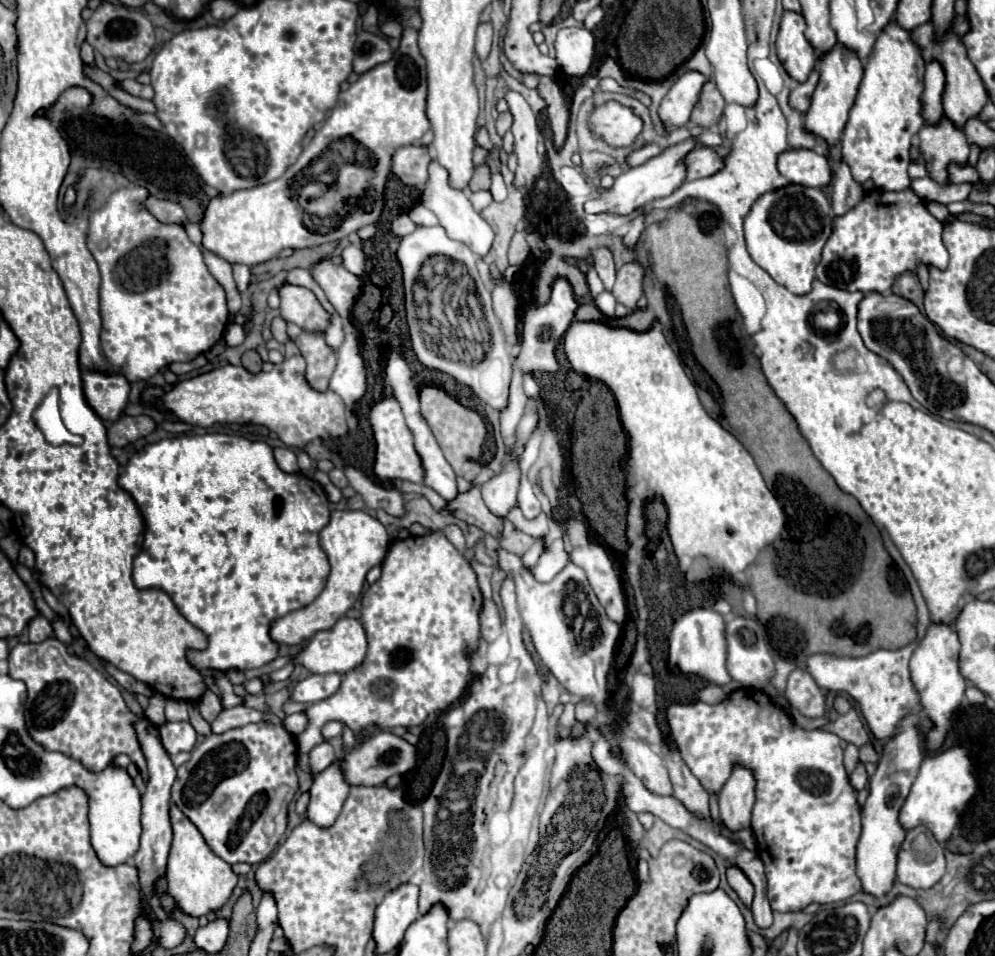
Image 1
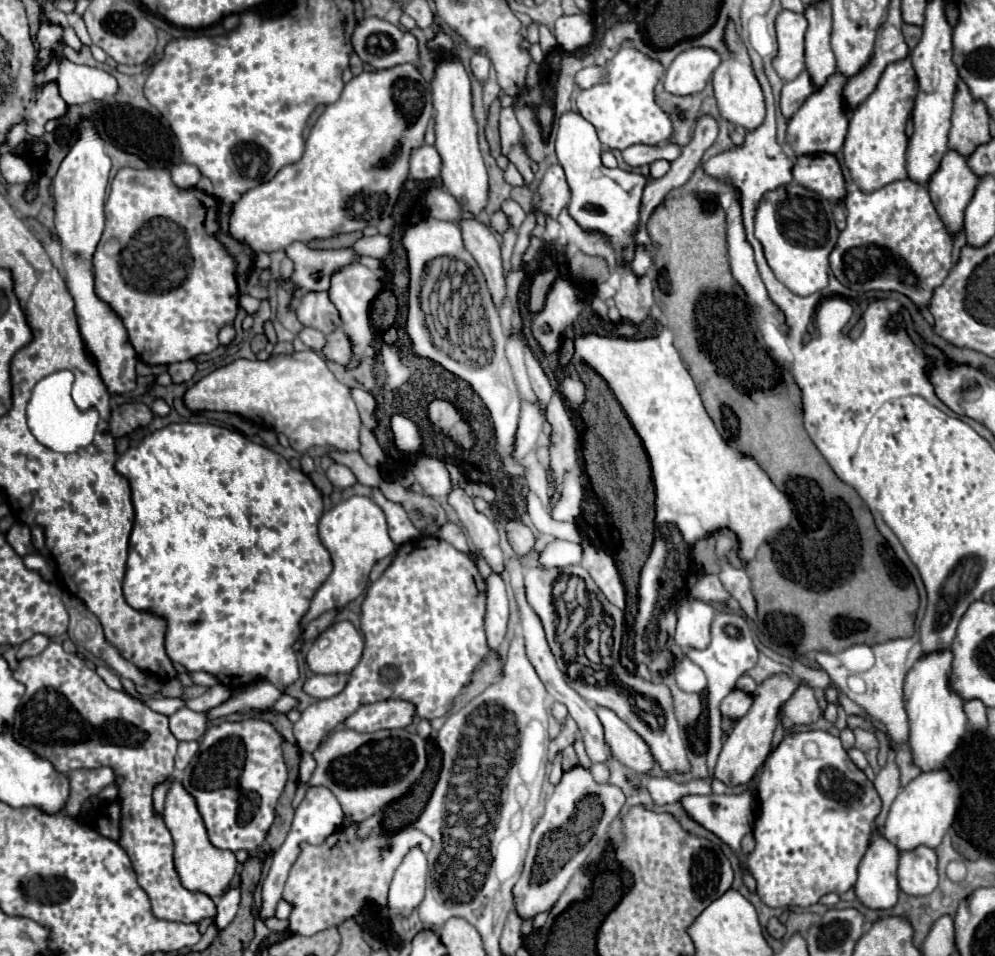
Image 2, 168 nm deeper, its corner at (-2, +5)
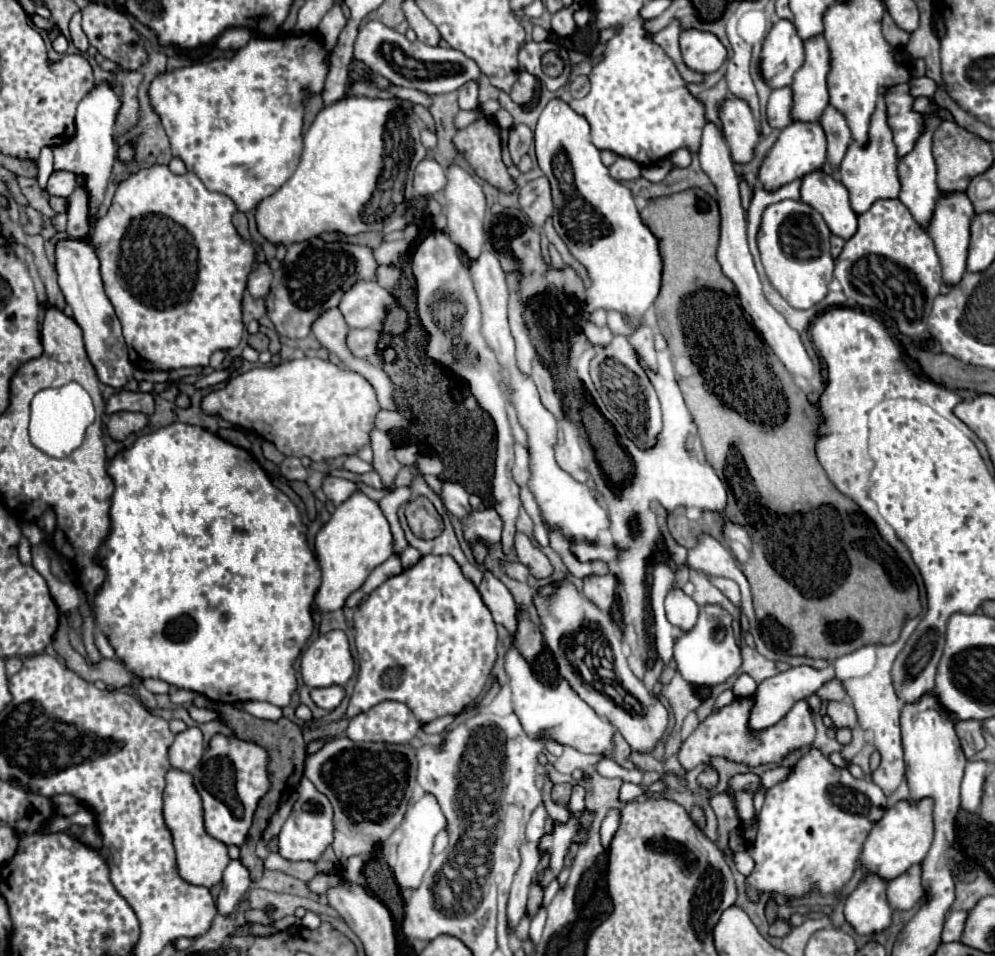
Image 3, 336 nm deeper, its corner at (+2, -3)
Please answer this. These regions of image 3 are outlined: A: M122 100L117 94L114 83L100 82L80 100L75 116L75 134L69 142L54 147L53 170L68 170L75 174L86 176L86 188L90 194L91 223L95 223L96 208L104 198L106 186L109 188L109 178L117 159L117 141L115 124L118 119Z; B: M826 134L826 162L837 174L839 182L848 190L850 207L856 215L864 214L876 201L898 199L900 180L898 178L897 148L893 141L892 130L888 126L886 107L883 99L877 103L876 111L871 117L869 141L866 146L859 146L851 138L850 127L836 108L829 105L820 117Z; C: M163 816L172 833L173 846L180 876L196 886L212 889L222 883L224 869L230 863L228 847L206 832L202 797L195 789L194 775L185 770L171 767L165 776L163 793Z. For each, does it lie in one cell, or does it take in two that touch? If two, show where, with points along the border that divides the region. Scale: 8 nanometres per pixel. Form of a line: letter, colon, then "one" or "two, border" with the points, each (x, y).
A: one
B: two, border (853, 141), (847, 147), (836, 171), (837, 173)
C: one

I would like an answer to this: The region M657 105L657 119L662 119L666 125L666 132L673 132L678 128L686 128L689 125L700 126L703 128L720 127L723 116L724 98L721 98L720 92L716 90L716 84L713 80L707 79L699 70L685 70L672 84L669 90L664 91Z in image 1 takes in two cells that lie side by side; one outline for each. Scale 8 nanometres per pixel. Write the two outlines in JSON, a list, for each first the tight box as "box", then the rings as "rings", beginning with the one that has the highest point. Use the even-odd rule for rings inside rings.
[{"box":[657,70,707,132],"rings":[[[685,70],[672,84],[669,90],[664,91],[657,105],[657,119],[662,119],[666,125],[666,132],[673,132],[678,128],[691,125],[692,110],[699,101],[703,85],[707,78],[699,70]]]},{"box":[691,78,724,128],"rings":[[[711,78],[708,79],[707,83],[703,85],[699,101],[692,110],[691,125],[703,128],[720,127],[724,105],[724,98],[721,98],[720,92],[716,90],[716,84]]]}]

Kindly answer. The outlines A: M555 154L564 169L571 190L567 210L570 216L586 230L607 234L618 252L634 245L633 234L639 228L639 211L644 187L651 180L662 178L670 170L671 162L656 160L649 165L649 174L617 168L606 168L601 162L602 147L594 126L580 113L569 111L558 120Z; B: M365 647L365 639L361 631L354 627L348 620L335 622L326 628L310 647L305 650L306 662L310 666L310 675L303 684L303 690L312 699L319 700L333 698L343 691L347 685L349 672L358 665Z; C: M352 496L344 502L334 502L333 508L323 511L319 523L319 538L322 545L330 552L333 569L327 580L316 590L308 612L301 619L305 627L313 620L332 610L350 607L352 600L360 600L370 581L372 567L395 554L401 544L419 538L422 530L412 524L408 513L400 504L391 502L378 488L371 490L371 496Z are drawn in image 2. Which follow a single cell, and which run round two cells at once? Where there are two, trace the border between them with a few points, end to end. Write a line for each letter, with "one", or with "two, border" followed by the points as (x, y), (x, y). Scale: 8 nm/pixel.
A: one
B: two, border (310, 674), (341, 672), (348, 675)
C: two, border (371, 495), (384, 515), (389, 537), (398, 545)

